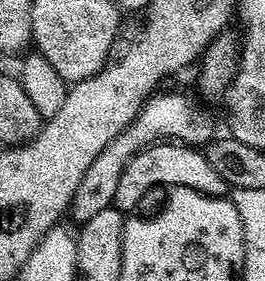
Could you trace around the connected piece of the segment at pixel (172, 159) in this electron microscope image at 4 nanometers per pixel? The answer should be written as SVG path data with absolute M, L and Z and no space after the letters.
M157 142L140 149L122 170L122 178L118 178L118 190L114 190L113 205L125 214L137 211L136 203L147 194L151 188L160 188L165 184L165 189L171 190L178 186L186 186L204 196L229 195L228 183L210 166L203 151L199 147L189 146L184 142Z

